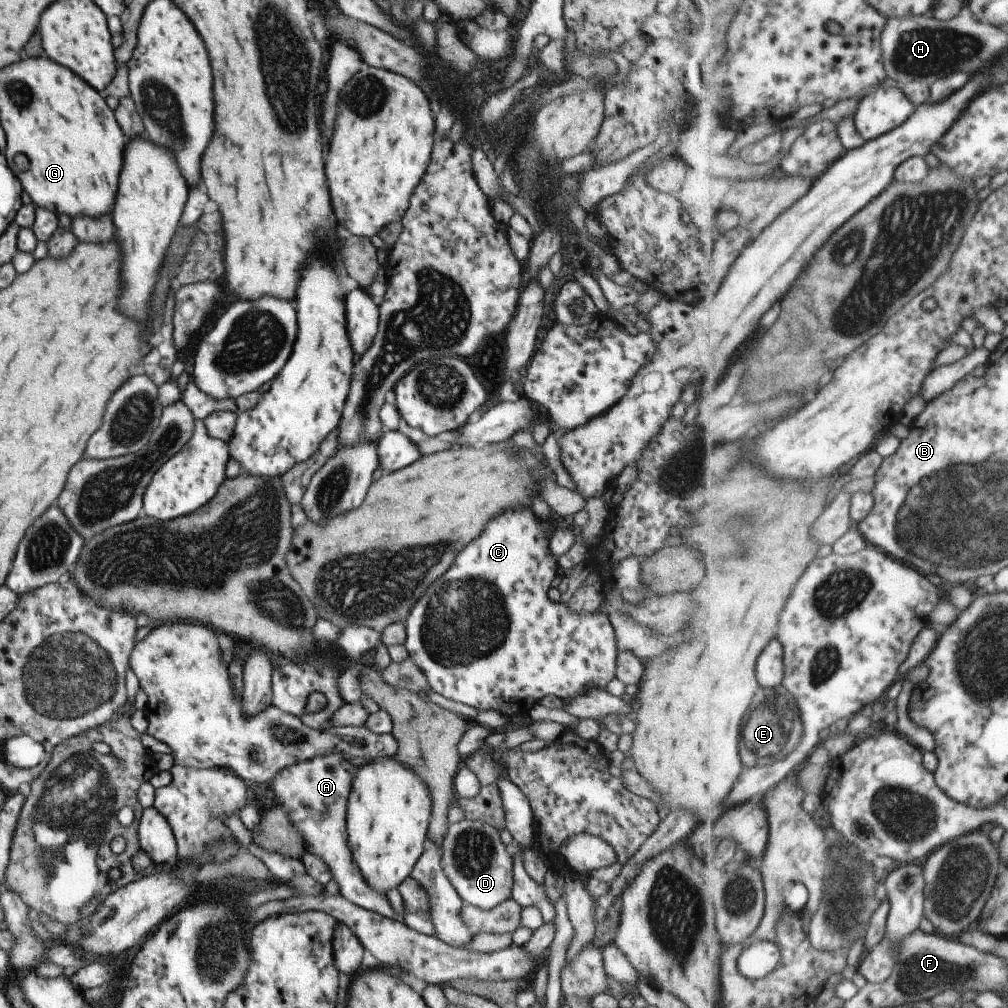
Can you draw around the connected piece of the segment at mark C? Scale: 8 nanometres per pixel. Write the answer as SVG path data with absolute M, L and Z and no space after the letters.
M513 510L513 512L503 512L499 516L495 516L493 520L489 520L489 524L485 524L485 530L479 534L477 540L469 542L457 556L453 566L447 570L447 574L443 574L441 578L437 578L427 590L425 594L417 599L417 602L411 607L404 623L404 641L409 660L421 670L421 674L425 676L429 688L433 692L440 694L447 700L453 702L461 702L475 708L477 711L492 710L499 712L501 716L505 716L509 720L512 716L521 717L528 714L533 704L538 703L542 696L556 696L562 699L562 702L569 702L577 696L581 696L587 688L605 688L609 680L614 677L615 670L615 635L608 620L608 615L595 612L571 612L569 606L563 603L556 603L547 597L549 583L556 573L556 558L549 554L549 538L553 532L553 525L550 516L547 516L545 522L537 522L533 518L533 514L529 510Z

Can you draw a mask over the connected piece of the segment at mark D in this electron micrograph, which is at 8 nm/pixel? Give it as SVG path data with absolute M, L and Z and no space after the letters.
M460 820L448 825L439 846L441 872L465 903L490 909L510 898L512 856L499 839L499 830L479 821Z

